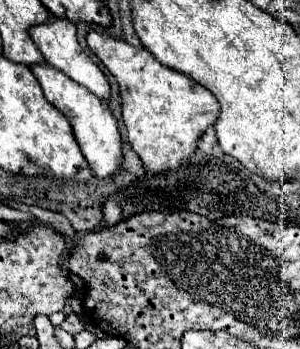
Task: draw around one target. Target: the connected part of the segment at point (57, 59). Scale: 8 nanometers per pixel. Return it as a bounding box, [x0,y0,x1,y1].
[30,17,110,101]

